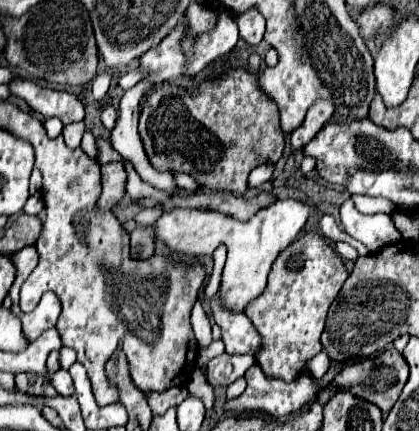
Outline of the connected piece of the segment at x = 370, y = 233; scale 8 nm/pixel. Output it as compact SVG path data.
M352 199L344 201L340 207L340 219L348 235L358 239L368 247L370 253L380 251L386 245L398 243L402 239L400 231L396 229L394 221L386 213L374 213L374 215L364 215L356 211Z

